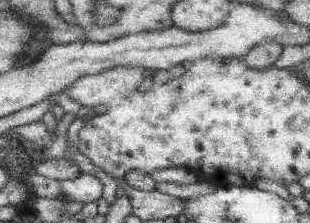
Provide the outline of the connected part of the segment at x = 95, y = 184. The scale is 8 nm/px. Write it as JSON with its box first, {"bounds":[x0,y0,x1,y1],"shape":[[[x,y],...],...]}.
{"bounds":[59,173,105,203],"shape":[[[83,173],[75,180],[59,180],[62,184],[61,196],[67,201],[91,203],[105,196],[105,184],[97,176]]]}

